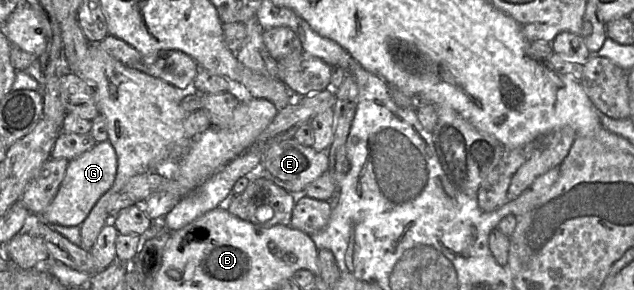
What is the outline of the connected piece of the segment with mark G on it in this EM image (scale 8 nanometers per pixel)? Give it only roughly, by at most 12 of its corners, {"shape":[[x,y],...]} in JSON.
{"shape":[[106,140],[70,160],[47,224],[80,226],[114,184]]}

